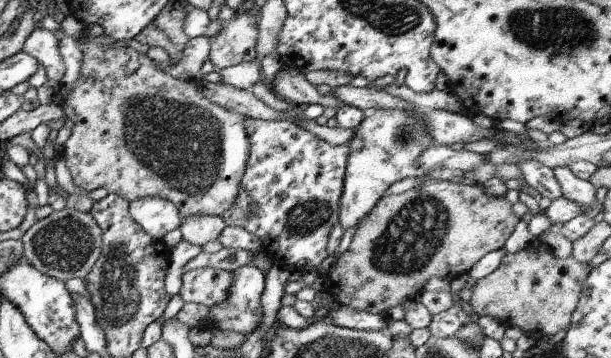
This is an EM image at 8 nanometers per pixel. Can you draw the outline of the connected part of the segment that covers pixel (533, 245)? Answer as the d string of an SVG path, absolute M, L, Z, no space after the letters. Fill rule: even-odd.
M534 238L520 251L506 252L490 275L475 281L466 309L478 317L490 316L502 323L512 323L526 333L540 333L544 337L561 335L570 325L590 269L571 255L557 258L546 244Z

